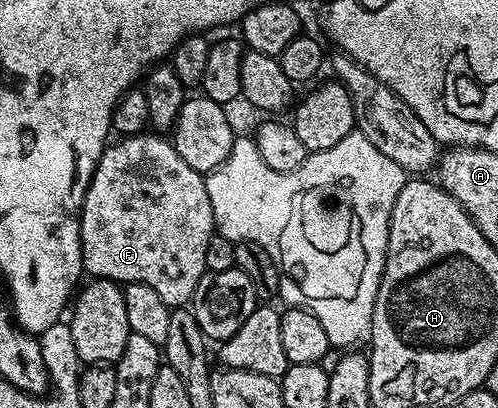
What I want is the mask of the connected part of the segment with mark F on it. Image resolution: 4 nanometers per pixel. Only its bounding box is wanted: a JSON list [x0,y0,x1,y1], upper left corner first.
[79,133,216,309]

